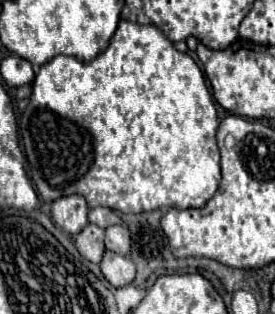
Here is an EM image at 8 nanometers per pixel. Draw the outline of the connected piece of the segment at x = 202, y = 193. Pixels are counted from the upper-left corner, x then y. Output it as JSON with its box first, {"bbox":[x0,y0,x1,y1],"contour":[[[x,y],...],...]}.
{"bbox":[19,20,221,214],"contour":[[[127,20],[119,22],[119,28],[117,28],[115,36],[111,38],[109,48],[105,52],[101,52],[93,62],[83,64],[71,56],[55,56],[51,62],[43,64],[35,76],[35,82],[33,82],[31,102],[19,120],[19,132],[21,132],[23,148],[27,154],[29,172],[37,186],[39,196],[45,202],[53,202],[61,196],[79,194],[87,200],[89,208],[105,206],[111,210],[119,210],[123,214],[139,214],[139,212],[169,210],[169,208],[177,208],[177,210],[203,208],[213,198],[213,194],[217,192],[219,182],[221,182],[221,166],[219,166],[221,156],[219,156],[219,146],[217,146],[217,138],[215,138],[217,126],[219,126],[217,110],[215,110],[215,104],[207,90],[203,72],[199,70],[195,60],[189,54],[181,54],[179,50],[175,50],[173,42],[169,42],[161,34],[161,30],[157,30],[155,26],[135,24],[135,22],[127,22]]]}

